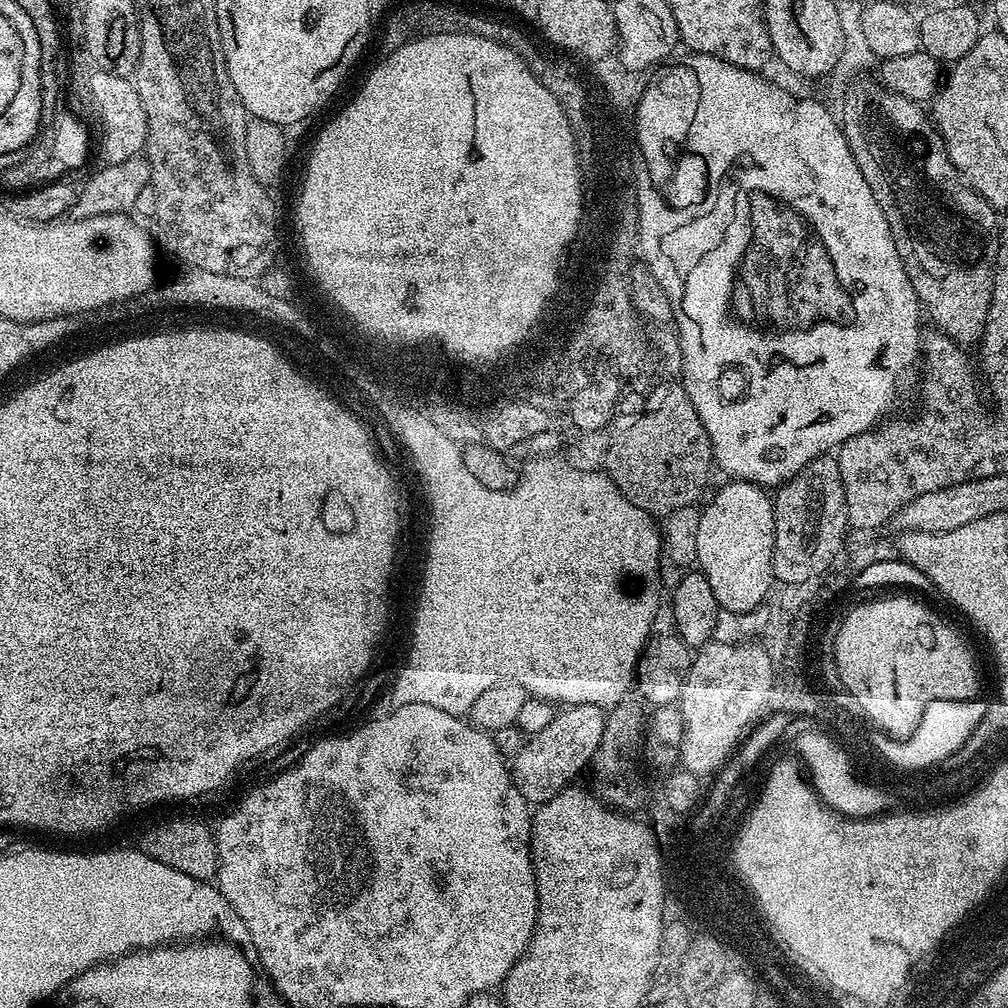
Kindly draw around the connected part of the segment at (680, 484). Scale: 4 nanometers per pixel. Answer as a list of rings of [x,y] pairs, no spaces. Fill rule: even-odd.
[[[656,382],[648,392],[648,397],[639,401],[646,409],[642,417],[621,417],[612,430],[612,452],[608,453],[608,468],[619,481],[620,488],[627,492],[636,504],[653,518],[669,516],[674,510],[693,507],[696,499],[704,492],[708,479],[714,473],[712,447],[706,434],[706,426],[698,418],[690,398],[680,382]]]

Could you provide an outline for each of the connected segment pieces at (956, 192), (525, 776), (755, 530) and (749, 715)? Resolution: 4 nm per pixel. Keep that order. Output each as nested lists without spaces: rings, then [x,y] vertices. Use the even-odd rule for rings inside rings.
[[[879,89],[860,90],[854,94],[853,98],[850,98],[848,109],[845,111],[845,120],[848,126],[848,134],[845,138],[850,146],[850,154],[856,152],[854,162],[858,162],[858,170],[862,170],[862,178],[866,178],[866,186],[870,186],[874,199],[878,201],[878,206],[882,206],[882,214],[886,214],[886,222],[890,225],[890,234],[894,238],[894,246],[898,246],[898,258],[902,258],[902,266],[914,286],[921,309],[926,313],[927,319],[929,316],[940,327],[937,329],[952,339],[955,344],[976,346],[979,345],[984,336],[986,318],[992,301],[992,276],[996,273],[996,251],[1000,245],[1002,224],[1001,221],[996,221],[997,209],[991,208],[977,192],[968,187],[959,170],[950,162],[943,138],[936,131],[935,124],[926,115],[925,109],[923,112],[920,108],[923,107],[917,101],[906,98],[902,94],[888,96],[884,95],[884,92],[880,92]]]
[[[573,704],[565,707],[555,713],[548,726],[529,735],[520,753],[511,757],[512,780],[529,805],[544,804],[567,788],[565,781],[584,764],[591,752],[599,750],[604,743],[602,708],[593,704]]]
[[[729,479],[728,484],[724,484],[712,496],[712,501],[708,505],[703,505],[700,521],[698,522],[698,550],[696,551],[695,563],[698,565],[699,571],[703,572],[704,577],[710,582],[710,590],[714,590],[714,598],[720,604],[721,609],[735,612],[745,613],[754,611],[758,605],[766,598],[766,592],[770,590],[770,582],[773,578],[771,574],[772,555],[774,554],[774,526],[776,525],[776,509],[774,500],[765,489],[758,484],[751,484],[748,480]]]
[[[709,642],[704,645],[703,648],[699,649],[693,655],[692,665],[688,671],[688,677],[694,680],[694,686],[689,690],[688,700],[685,701],[684,713],[688,717],[688,731],[687,731],[687,743],[684,745],[684,756],[688,761],[688,767],[694,768],[699,772],[706,772],[711,768],[722,769],[724,768],[726,762],[732,758],[733,754],[745,743],[744,735],[749,735],[752,723],[759,718],[760,715],[765,715],[766,709],[769,707],[770,701],[772,699],[772,694],[768,691],[769,685],[769,667],[768,660],[765,659],[764,650],[760,648],[753,648],[750,642],[736,642],[740,644],[716,644],[717,642]]]

